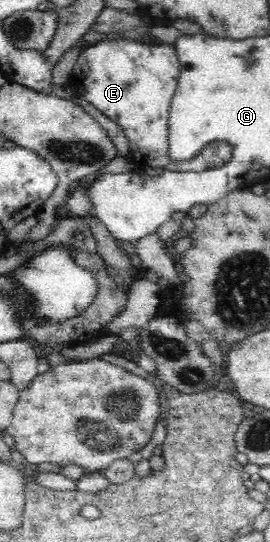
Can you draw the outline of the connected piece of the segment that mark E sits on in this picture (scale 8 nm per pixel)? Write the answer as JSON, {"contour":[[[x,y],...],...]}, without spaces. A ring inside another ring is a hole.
{"contour":[[[106,37],[80,54],[71,72],[70,84],[82,99],[123,128],[129,140],[129,157],[140,169],[200,172],[231,164],[232,148],[228,141],[223,140],[209,142],[196,158],[188,162],[175,162],[169,156],[169,110],[177,90],[180,70],[174,45],[156,46],[129,39],[109,40]]]}

